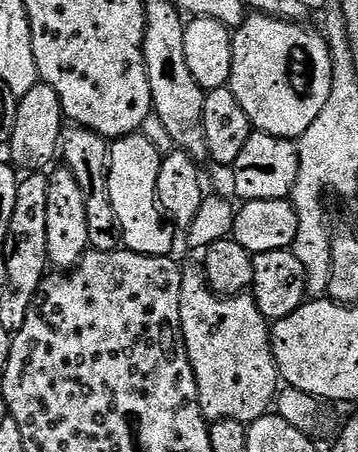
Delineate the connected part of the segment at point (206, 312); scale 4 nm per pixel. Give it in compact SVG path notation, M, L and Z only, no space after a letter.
M187 266L180 281L180 325L188 361L196 377L196 389L200 393L200 409L206 420L215 423L227 419L249 425L275 406L280 380L278 366L270 352L271 324L260 313L253 294L218 295L199 268L197 271Z

